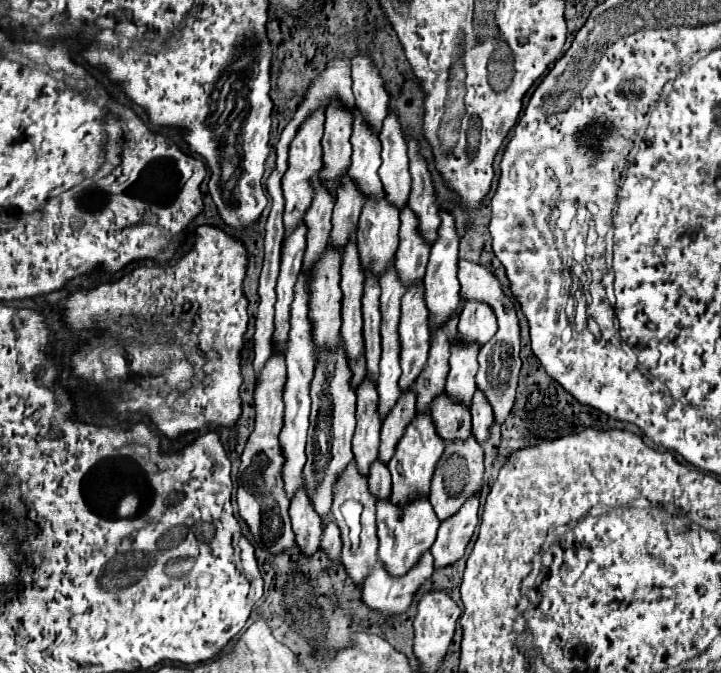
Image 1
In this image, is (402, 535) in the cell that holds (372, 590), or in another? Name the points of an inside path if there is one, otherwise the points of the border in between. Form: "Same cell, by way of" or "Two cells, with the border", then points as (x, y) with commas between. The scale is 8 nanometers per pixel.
Two cells, with the border (379, 561), (384, 565), (385, 571), (389, 575), (402, 577), (417, 565), (419, 559), (427, 551), (430, 551)

